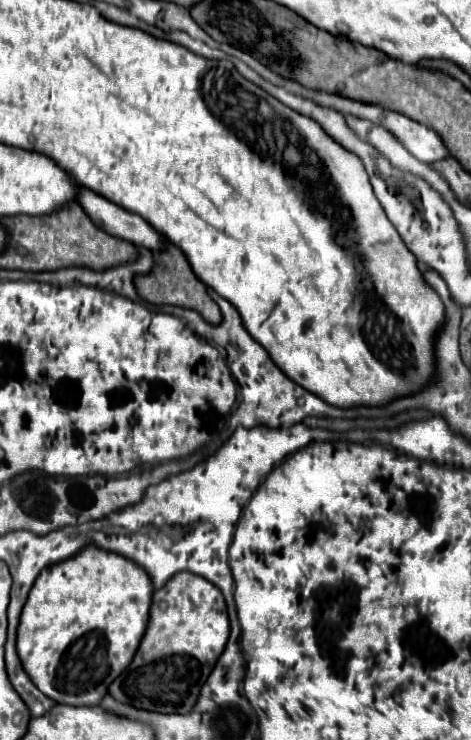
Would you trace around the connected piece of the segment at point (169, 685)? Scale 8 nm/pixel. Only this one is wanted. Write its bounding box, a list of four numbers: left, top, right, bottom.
[108,571,230,713]

